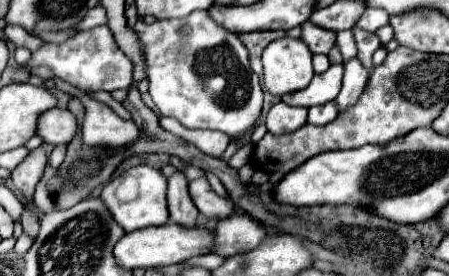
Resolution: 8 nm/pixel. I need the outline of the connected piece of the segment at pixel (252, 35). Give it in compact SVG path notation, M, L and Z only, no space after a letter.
M248 32L248 34L238 34L240 42L248 48L248 56L250 56L250 68L262 76L262 50L272 42L282 38L282 32Z

